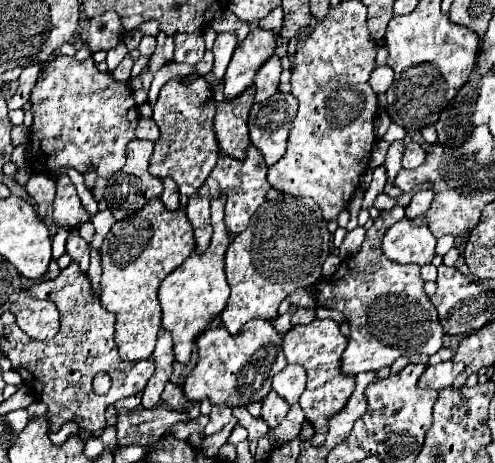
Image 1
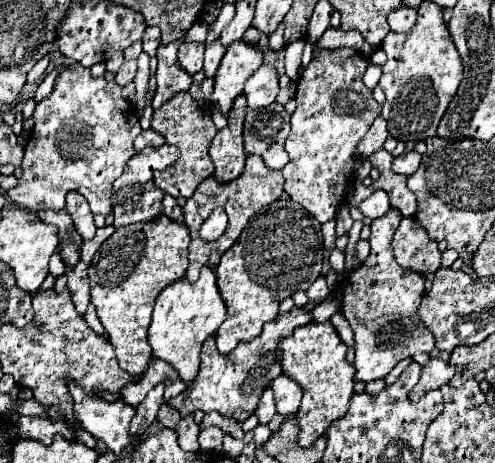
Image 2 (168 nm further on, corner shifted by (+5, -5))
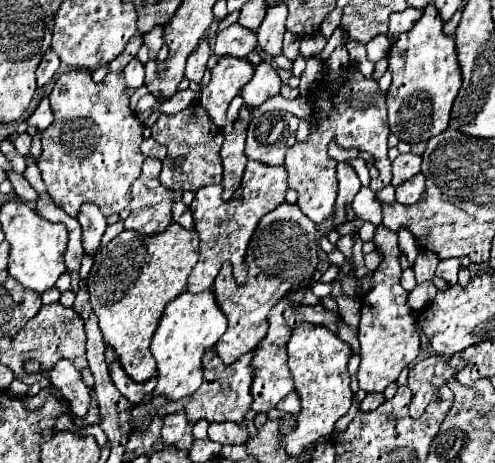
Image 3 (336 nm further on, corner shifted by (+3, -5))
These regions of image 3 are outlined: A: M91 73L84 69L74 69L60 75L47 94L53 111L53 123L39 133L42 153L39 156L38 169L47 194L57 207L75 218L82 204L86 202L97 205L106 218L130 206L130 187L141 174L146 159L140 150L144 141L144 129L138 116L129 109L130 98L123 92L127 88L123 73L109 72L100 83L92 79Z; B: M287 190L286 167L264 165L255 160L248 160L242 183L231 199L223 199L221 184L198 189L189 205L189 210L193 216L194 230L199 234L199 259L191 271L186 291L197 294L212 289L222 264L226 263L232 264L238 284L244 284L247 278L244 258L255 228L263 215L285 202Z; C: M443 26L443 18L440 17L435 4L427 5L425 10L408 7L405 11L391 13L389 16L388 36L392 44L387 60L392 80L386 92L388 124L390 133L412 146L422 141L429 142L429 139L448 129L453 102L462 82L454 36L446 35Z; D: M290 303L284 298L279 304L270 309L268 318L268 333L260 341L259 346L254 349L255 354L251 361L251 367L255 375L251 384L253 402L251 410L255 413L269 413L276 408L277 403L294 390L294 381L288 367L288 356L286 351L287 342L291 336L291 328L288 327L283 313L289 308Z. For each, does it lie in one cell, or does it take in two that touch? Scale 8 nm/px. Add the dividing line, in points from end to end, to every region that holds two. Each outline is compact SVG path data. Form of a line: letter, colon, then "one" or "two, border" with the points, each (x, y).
A: one
B: one
C: two, border (423, 10), (411, 28), (401, 32), (393, 41)
D: one

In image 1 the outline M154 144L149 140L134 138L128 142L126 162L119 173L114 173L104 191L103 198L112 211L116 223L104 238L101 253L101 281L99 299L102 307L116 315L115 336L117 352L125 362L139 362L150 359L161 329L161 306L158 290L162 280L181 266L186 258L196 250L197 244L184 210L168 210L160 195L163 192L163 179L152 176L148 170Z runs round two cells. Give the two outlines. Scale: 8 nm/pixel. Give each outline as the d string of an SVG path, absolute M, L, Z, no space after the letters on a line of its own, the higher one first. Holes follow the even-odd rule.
M134 138L128 142L125 148L125 165L119 173L114 173L110 178L103 195L116 221L134 215L135 212L138 212L138 209L142 209L150 200L162 195L163 179L152 176L152 173L148 170L153 147L153 142L149 140Z
M153 198L123 220L117 220L104 238L101 253L99 299L102 307L116 315L117 352L125 362L150 359L161 329L158 290L162 280L181 266L197 244L184 210L168 210L162 199Z

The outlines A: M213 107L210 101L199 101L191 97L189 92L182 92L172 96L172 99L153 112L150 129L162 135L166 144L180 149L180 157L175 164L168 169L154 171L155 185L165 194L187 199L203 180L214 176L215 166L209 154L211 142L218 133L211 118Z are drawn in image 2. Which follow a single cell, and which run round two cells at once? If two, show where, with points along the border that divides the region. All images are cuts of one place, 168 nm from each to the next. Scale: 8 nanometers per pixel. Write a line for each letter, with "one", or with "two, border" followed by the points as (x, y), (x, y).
A: one

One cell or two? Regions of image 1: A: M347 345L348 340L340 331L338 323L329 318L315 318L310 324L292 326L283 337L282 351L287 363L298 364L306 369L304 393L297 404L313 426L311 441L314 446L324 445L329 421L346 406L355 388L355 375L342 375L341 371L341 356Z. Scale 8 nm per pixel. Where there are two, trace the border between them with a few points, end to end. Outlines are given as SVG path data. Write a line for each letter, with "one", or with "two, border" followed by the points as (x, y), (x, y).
A: one

